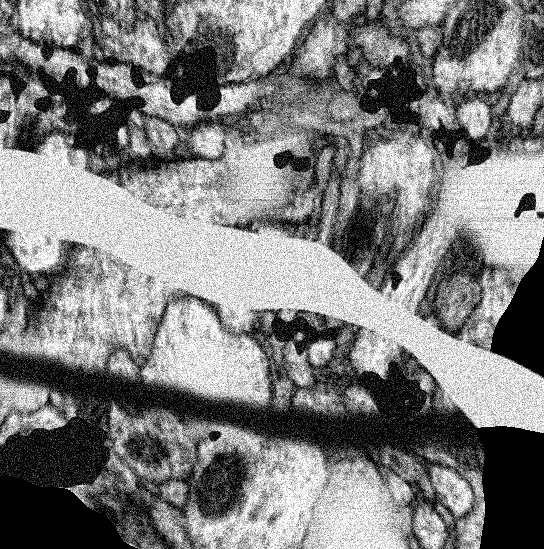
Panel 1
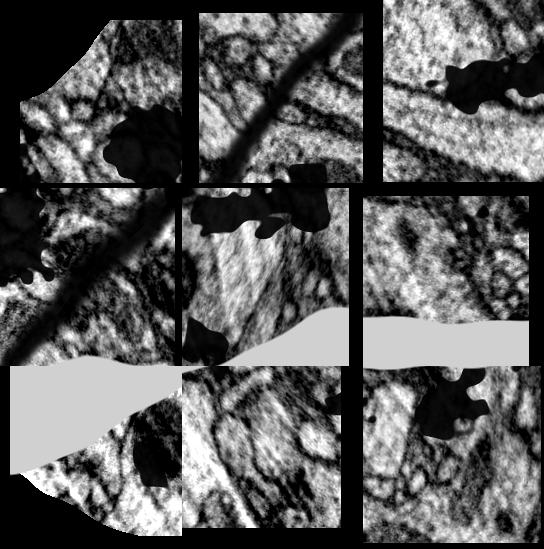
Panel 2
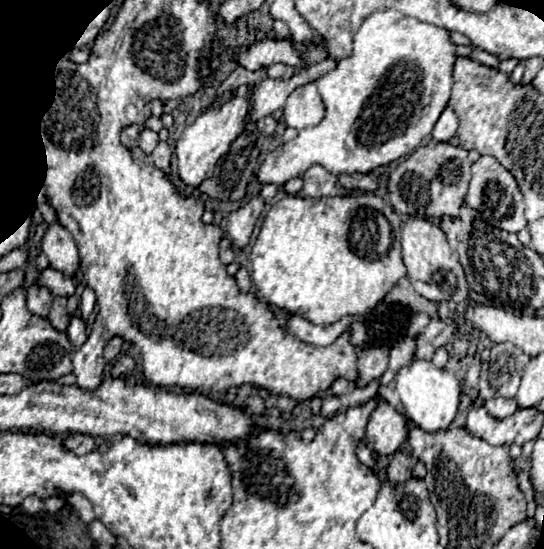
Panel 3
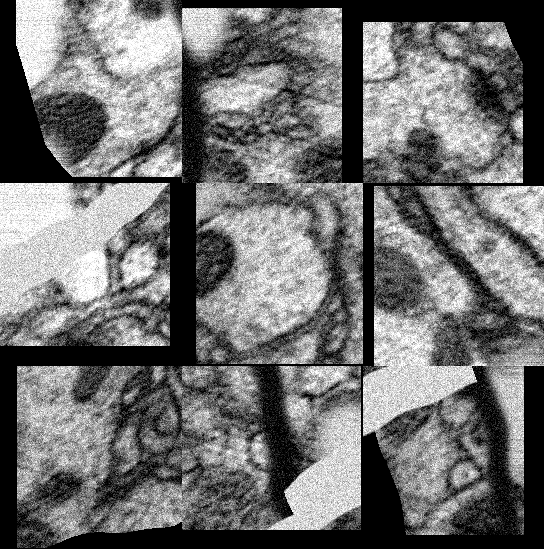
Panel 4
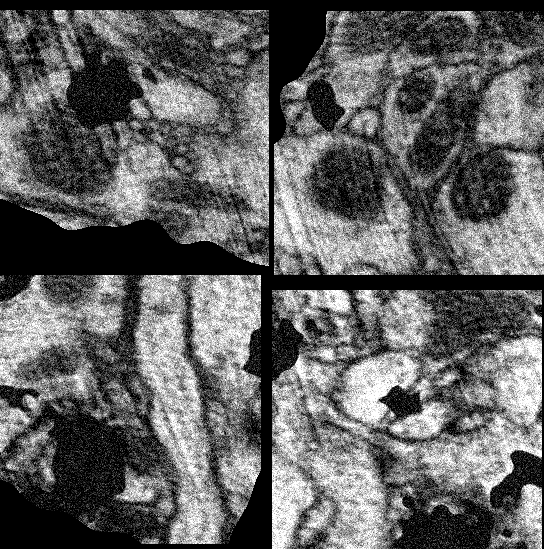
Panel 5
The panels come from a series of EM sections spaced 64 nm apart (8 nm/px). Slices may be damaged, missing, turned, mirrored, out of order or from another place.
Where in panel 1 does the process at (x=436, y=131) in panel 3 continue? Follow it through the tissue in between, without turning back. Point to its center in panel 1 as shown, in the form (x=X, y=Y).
(x=174, y=494)

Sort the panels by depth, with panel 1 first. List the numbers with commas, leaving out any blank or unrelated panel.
1, 2, 5, 4, 3

